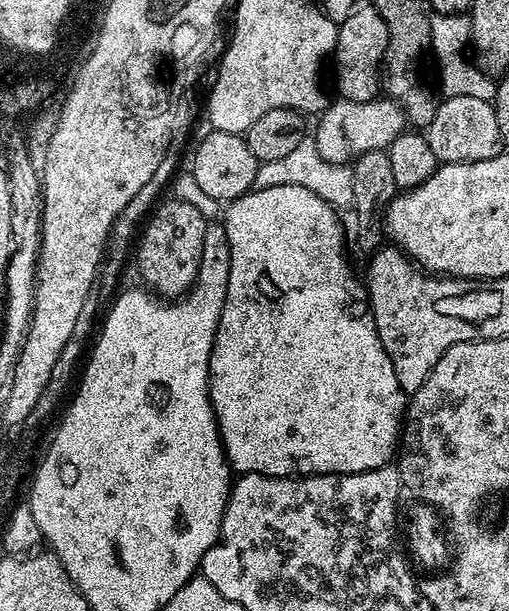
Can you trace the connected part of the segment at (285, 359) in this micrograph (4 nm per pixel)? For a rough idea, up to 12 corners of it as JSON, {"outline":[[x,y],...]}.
{"outline":[[337,210],[221,218],[207,385],[236,475],[396,457],[409,401]]}

